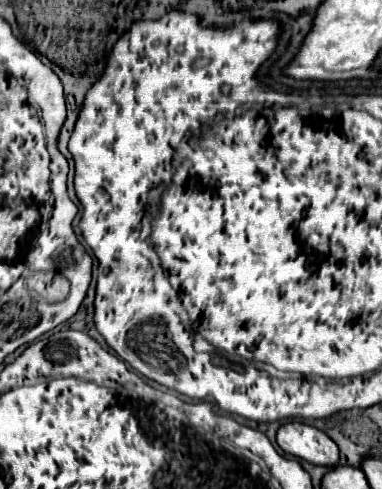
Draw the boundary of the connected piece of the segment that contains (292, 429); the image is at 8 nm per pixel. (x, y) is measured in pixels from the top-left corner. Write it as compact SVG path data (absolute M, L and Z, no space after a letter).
M286 422L276 432L278 446L296 458L308 460L310 464L332 466L338 462L340 452L330 436L322 430L304 422Z

